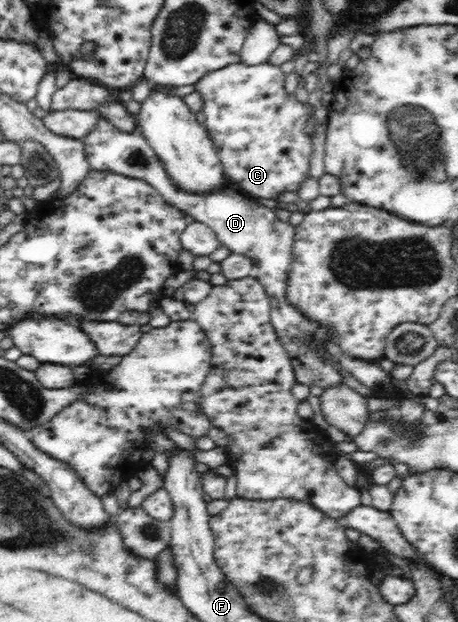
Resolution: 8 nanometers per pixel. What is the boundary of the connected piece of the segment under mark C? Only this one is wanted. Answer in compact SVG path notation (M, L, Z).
M242 62L229 64L219 70L211 70L199 82L195 90L203 97L205 128L215 146L218 157L224 166L227 181L250 198L274 198L281 192L293 192L309 175L312 138L305 133L307 126L307 107L295 95L287 95L284 87L285 74L280 66L269 62L247 66Z

